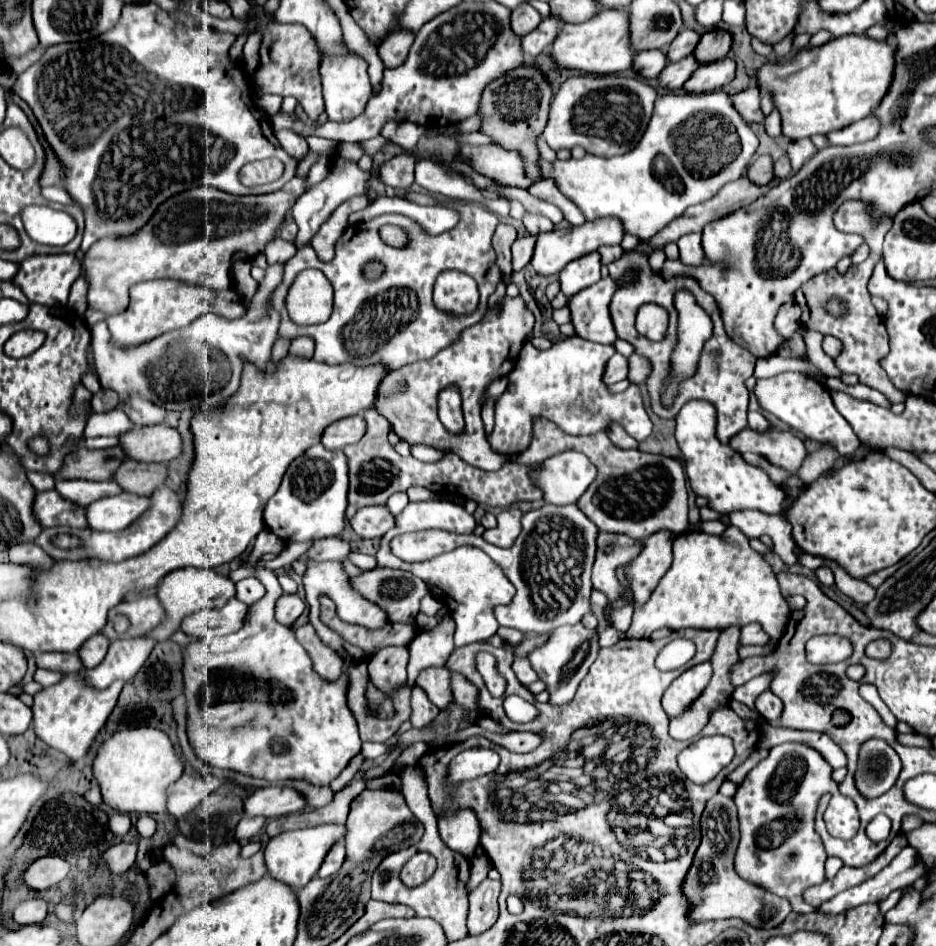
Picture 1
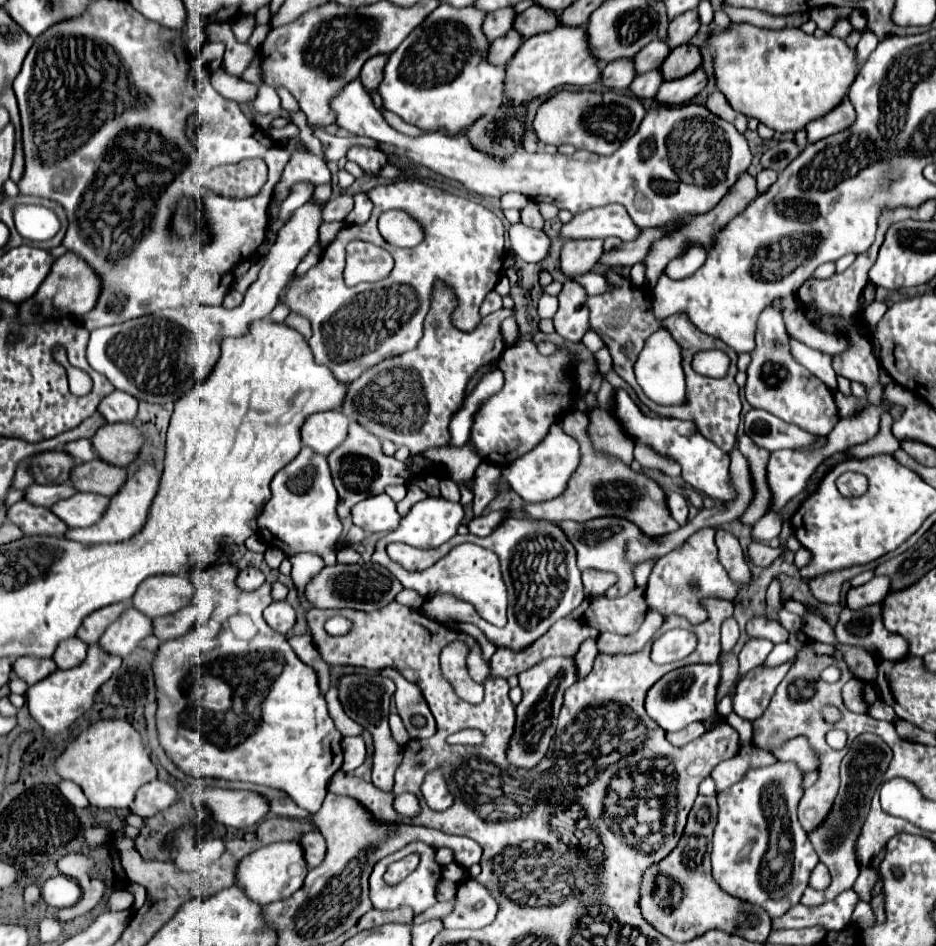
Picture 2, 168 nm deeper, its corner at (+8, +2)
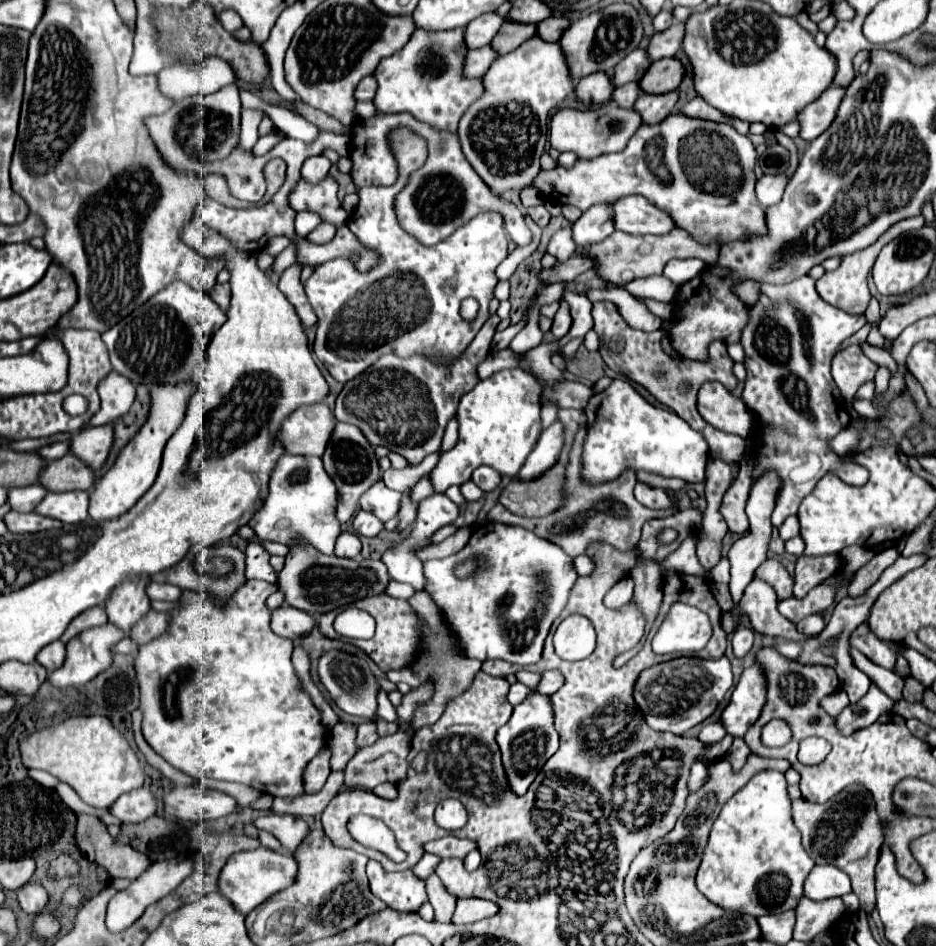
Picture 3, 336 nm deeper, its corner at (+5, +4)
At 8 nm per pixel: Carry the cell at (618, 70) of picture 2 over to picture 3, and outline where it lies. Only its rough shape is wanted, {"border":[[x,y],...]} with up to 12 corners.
{"border":[[594,73],[574,87],[584,105],[610,101],[614,85],[610,75]]}

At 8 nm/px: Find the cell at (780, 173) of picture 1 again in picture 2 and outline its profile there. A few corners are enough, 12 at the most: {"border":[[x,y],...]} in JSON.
{"border":[[763,169],[757,175],[757,189],[765,193],[777,179],[777,173]]}

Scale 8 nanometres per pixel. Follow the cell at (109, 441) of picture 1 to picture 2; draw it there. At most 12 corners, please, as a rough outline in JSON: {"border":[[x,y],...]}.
{"border":[[77,439],[65,451],[79,461],[95,457],[91,439]]}

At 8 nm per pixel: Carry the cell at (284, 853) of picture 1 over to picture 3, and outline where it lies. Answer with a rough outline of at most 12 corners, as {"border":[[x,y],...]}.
{"border":[[234,853],[218,893],[246,915],[296,879],[292,855]]}

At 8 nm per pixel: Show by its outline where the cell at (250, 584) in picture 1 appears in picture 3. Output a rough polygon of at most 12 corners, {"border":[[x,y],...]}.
{"border":[[258,543],[246,549],[246,577],[276,583],[270,555]]}

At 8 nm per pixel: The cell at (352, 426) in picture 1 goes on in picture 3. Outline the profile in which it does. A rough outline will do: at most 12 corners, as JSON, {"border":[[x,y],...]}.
{"border":[[324,401],[298,407],[278,441],[290,455],[322,455],[336,419]]}

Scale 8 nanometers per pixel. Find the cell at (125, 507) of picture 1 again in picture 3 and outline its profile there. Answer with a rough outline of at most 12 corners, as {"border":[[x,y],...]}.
{"border":[[86,491],[48,493],[34,513],[62,523],[88,517]]}

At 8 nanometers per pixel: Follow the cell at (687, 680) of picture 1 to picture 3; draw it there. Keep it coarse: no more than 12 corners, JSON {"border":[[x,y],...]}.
{"border":[[678,657],[642,671],[634,701],[654,731],[684,735],[716,711],[732,669]]}

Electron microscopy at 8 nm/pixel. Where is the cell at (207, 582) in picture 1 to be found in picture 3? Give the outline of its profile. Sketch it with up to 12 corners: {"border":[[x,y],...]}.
{"border":[[150,581],[150,601],[178,601],[182,591],[170,583]]}

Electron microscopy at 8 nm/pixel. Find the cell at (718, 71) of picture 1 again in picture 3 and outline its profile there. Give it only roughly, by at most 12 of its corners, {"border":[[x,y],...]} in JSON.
{"border":[[678,91],[638,97],[642,123],[660,123],[678,101]]}

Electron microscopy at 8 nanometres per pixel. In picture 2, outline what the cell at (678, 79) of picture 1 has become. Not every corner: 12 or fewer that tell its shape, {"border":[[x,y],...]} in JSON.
{"border":[[661,69],[637,75],[629,89],[639,99],[651,99],[663,85]]}

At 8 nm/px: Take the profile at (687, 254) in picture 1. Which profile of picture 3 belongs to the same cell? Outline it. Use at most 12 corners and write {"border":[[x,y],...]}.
{"border":[[676,259],[664,275],[676,283],[688,283],[706,269],[700,259]]}

